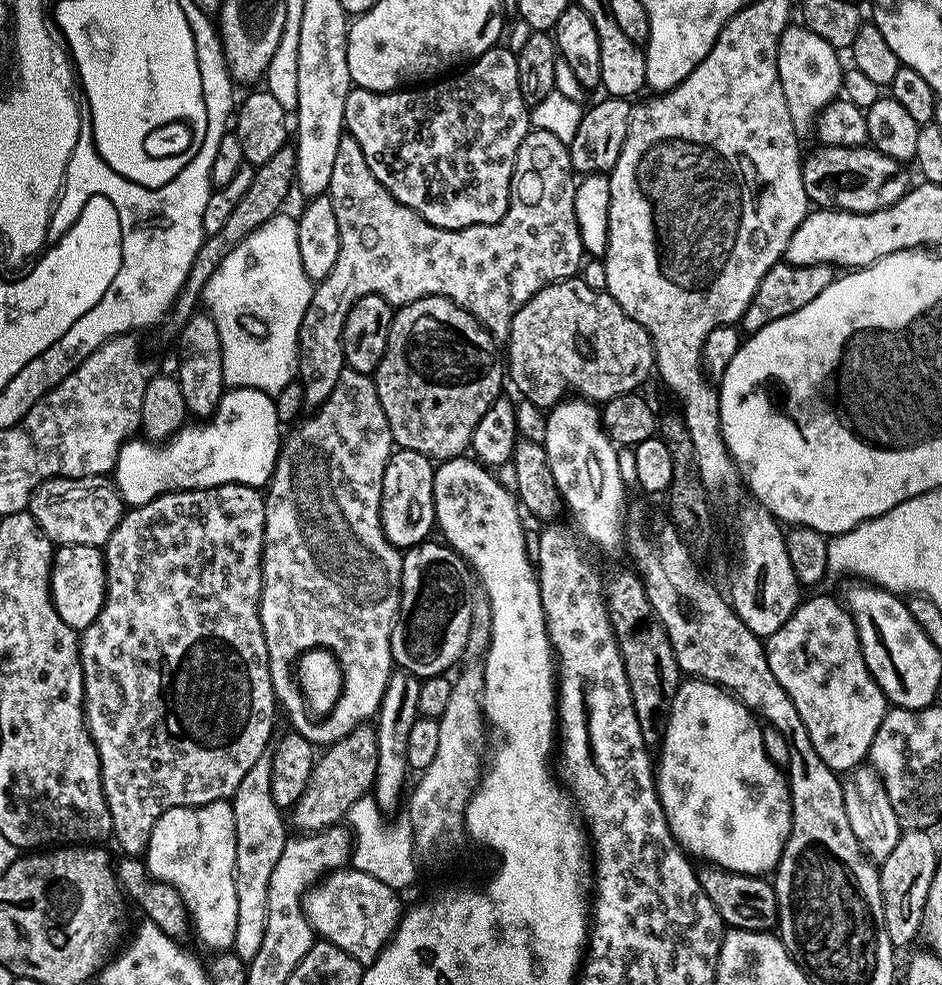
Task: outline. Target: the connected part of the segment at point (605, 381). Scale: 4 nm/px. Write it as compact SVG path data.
M580 279L560 280L538 290L538 294L534 294L512 319L506 341L506 372L510 384L512 380L513 386L521 392L519 395L541 410L550 410L569 394L593 402L618 398L637 391L641 387L639 384L654 372L652 339L648 331L634 322L607 290L591 288Z

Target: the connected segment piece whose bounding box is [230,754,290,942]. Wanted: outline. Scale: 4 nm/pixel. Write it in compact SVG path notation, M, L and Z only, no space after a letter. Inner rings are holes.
M265 754L250 766L246 778L238 786L230 803L236 823L236 893L238 894L238 930L234 930L237 942L252 940L258 942L266 934L268 921L268 891L270 874L282 858L282 850L290 839L290 832L284 829L282 810L270 794L271 755Z

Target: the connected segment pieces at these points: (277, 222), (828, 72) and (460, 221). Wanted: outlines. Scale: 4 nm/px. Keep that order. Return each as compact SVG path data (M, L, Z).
M281 214L262 222L210 274L202 297L203 307L218 326L218 338L222 342L222 374L225 385L233 388L253 388L259 392L275 394L290 381L297 379L296 360L300 357L298 334L302 326L302 314L310 306L314 281L302 270L302 254L298 254L298 226L295 215Z
M789 26L782 34L778 42L778 78L782 82L782 94L786 94L796 133L811 133L821 110L841 95L844 72L840 68L840 56L841 53L830 46L830 42L818 38L818 34L806 27Z
M497 46L483 52L478 59L471 61L463 70L452 74L457 74L457 76L449 75L427 86L412 86L407 90L394 92L371 92L365 88L353 87L349 97L346 98L344 126L347 135L354 137L358 146L362 146L362 154L366 154L366 166L370 166L370 174L374 174L374 178L378 178L378 182L382 182L382 186L386 186L386 190L390 190L390 194L398 198L398 202L410 206L410 210L417 212L427 224L432 224L436 228L455 230L479 224L493 224L506 214L518 146L522 146L526 134L530 131L530 108L524 104L519 90L516 55L517 53L507 46Z

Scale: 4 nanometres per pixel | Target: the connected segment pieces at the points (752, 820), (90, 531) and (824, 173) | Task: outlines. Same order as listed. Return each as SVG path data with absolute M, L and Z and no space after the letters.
M685 679L672 703L672 712L668 716L664 738L658 748L660 760L658 756L658 763L654 768L656 793L660 795L660 805L664 808L672 835L676 837L676 841L680 843L680 847L684 849L685 853L697 861L700 859L702 860L700 862L707 862L717 868L757 877L761 874L771 873L775 869L792 829L792 794L788 790L788 777L773 763L770 756L768 760L768 752L764 749L764 736L760 733L759 727L761 728L761 725L758 723L757 717L749 712L748 707L737 700L732 693L726 692L717 684L711 684L705 680Z
M104 476L56 477L44 480L32 492L28 511L53 545L94 545L102 548L126 511L119 492L103 484Z
M846 146L817 147L817 152L812 152L803 157L802 167L804 169L804 185L809 201L820 210L839 210L842 212L873 212L894 206L898 198L902 198L908 189L913 187L914 180L908 177L908 172L903 163L878 149L865 146L862 148L847 148Z

